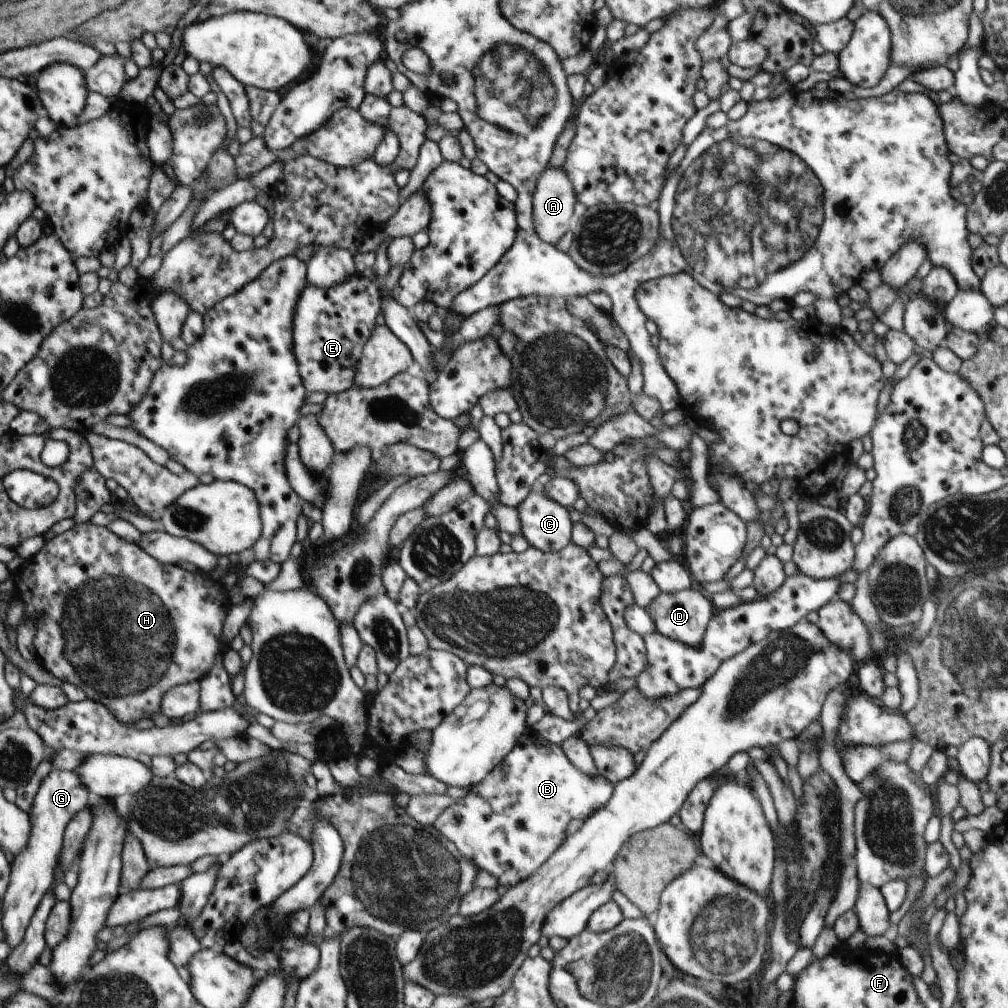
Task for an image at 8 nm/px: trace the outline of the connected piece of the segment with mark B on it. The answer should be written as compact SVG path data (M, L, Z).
M530 729L518 738L516 746L506 754L502 763L478 786L469 788L464 798L456 799L452 806L448 806L436 818L433 826L476 868L496 876L496 890L504 892L539 870L564 843L568 824L576 818L588 819L596 810L608 804L614 791L615 785L608 782L606 776L584 774L568 760L561 745L541 739Z

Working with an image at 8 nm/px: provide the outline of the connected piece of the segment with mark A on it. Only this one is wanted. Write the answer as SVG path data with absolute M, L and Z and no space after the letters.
M548 167L540 174L532 198L532 220L538 238L546 244L556 245L567 230L573 227L574 206L576 206L576 194L570 178L566 176L563 168Z

